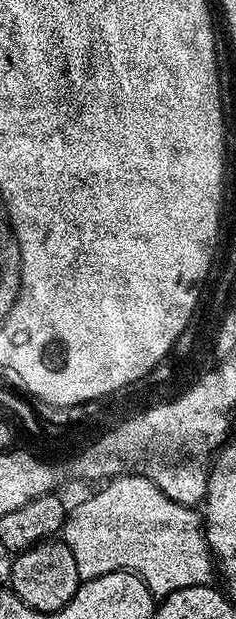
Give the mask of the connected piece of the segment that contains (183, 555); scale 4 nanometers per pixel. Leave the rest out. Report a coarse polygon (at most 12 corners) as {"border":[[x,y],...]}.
{"border":[[138,474],[65,515],[83,580],[214,581],[205,519]]}

